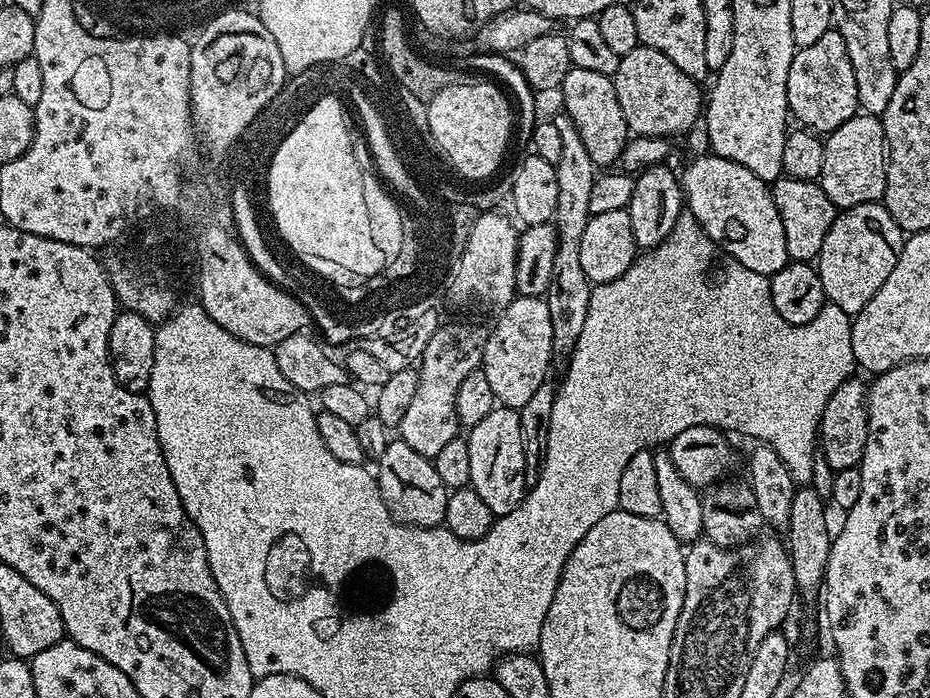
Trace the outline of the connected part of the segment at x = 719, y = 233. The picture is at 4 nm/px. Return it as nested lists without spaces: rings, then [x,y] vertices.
[[[705,154],[690,161],[688,169],[682,172],[682,187],[687,211],[694,214],[700,229],[712,239],[717,249],[724,251],[725,248],[735,263],[770,278],[790,262],[786,230],[782,230],[782,218],[778,218],[778,206],[774,206],[771,187],[750,174],[746,166]]]

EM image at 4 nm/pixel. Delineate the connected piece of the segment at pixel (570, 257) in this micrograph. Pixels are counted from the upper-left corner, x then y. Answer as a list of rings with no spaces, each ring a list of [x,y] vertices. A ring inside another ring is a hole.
[[[563,114],[555,117],[559,137],[562,138],[562,151],[556,163],[558,174],[558,203],[554,206],[551,223],[556,225],[558,250],[554,250],[554,270],[550,274],[550,286],[544,295],[550,315],[551,342],[553,353],[561,358],[572,355],[578,342],[578,334],[582,334],[582,326],[586,322],[586,310],[590,310],[590,294],[594,285],[582,271],[582,262],[578,255],[578,246],[582,246],[582,230],[586,230],[590,210],[590,189],[594,187],[598,175],[598,166],[590,158],[582,136]]]

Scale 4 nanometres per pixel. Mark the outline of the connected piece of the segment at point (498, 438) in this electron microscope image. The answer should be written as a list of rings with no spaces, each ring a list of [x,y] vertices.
[[[495,406],[480,422],[470,428],[466,439],[470,450],[471,487],[490,506],[493,517],[510,514],[524,500],[526,485],[524,467],[526,454],[522,450],[522,422],[515,408]]]

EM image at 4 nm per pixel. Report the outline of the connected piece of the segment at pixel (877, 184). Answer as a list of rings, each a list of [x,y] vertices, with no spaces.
[[[857,114],[827,133],[822,154],[822,174],[818,183],[837,209],[874,204],[883,201],[887,169],[883,119],[879,116]]]

